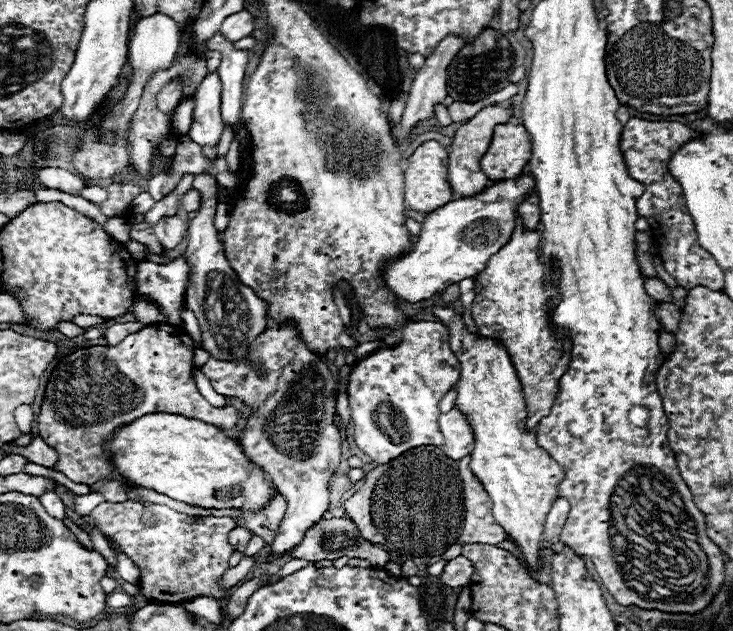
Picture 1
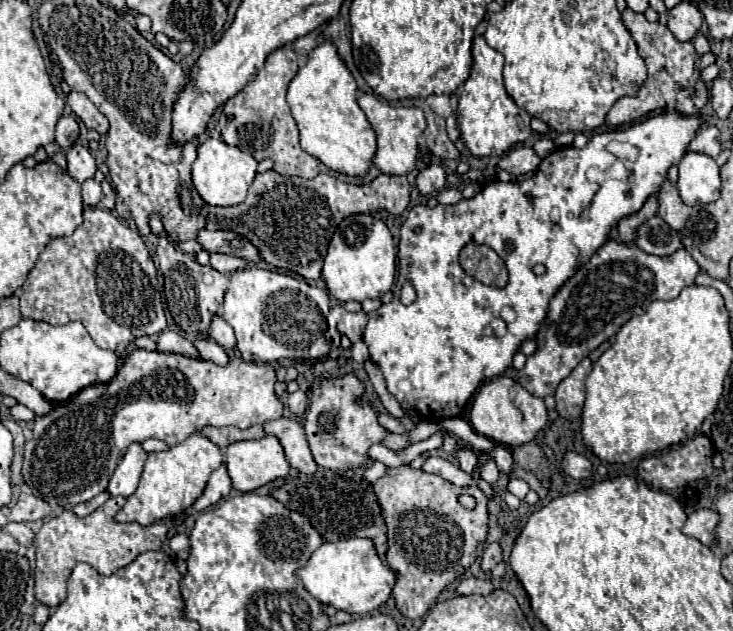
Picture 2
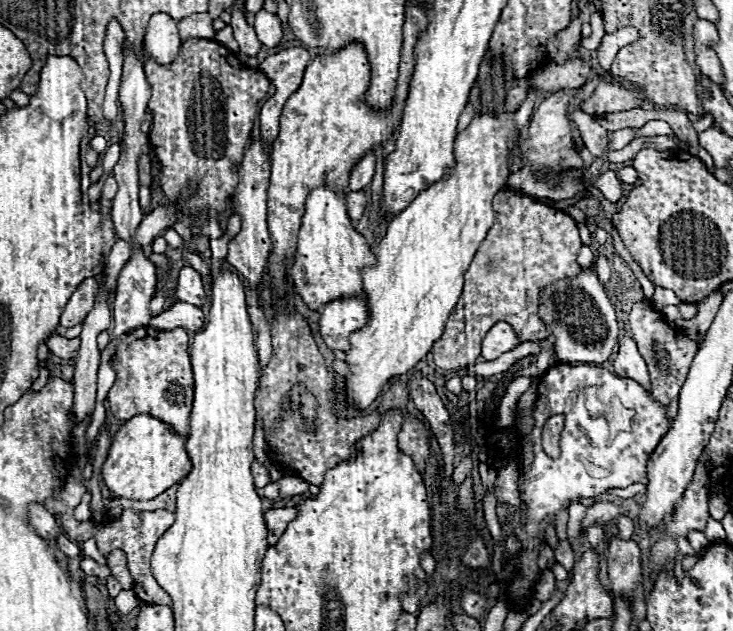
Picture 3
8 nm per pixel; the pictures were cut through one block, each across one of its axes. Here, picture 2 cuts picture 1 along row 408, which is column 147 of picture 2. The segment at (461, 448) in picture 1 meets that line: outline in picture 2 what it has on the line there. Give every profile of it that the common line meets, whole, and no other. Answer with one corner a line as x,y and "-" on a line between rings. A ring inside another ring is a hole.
134,442
128,446
128,452
124,454
122,462
118,464
108,484
110,496
130,496
136,492
146,458
148,458
148,452
142,448
140,442

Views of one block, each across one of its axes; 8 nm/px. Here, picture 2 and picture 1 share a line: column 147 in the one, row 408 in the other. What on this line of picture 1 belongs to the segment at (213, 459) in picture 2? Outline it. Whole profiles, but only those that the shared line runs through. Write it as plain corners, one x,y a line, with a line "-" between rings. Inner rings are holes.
436,306
434,314
448,326
450,348
462,366
456,384
456,406
468,416
476,436
470,470
486,488
494,504
492,512
496,522
518,542
528,570
536,572
542,568
540,552
546,514
554,500
558,500
558,484
564,480
564,472
550,454
536,444
534,432
522,432
520,422
526,418
524,392
504,346
496,340
468,334
458,312

